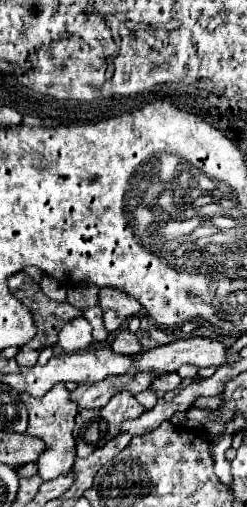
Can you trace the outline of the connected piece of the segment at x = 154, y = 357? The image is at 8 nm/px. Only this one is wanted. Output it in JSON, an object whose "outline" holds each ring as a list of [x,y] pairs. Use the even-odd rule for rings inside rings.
{"outline":[[[193,337],[189,341],[169,343],[143,351],[141,359],[137,359],[137,371],[169,373],[177,371],[185,363],[197,367],[221,367],[227,363],[227,347],[221,341],[207,337]]]}

